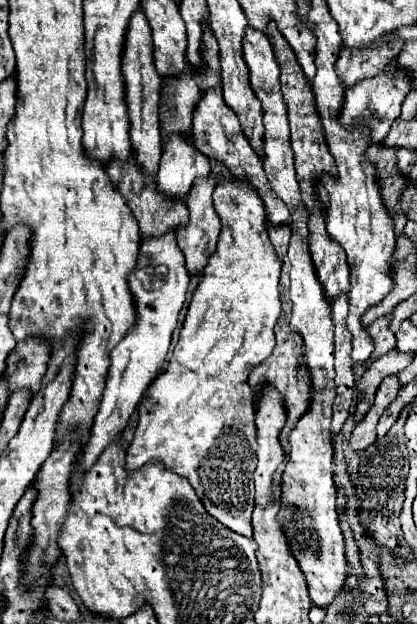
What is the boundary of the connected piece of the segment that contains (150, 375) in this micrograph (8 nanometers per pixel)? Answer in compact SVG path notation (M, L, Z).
M168 231L168 235L160 237L148 237L142 239L140 243L140 255L138 255L138 265L136 267L146 267L146 265L166 265L168 275L162 287L158 289L144 289L142 283L134 277L134 273L128 273L128 287L134 295L136 303L136 323L128 335L110 351L110 367L108 367L108 377L106 377L106 387L102 393L102 403L98 407L98 413L94 417L94 425L90 429L90 439L84 445L84 451L80 453L80 471L88 471L94 463L96 457L102 455L102 451L114 443L122 431L128 425L130 415L138 407L144 391L148 385L158 377L162 371L162 365L166 361L166 353L170 349L170 339L178 321L178 313L184 305L186 291L188 291L188 269L184 267L184 253L180 251L176 243L176 233Z

